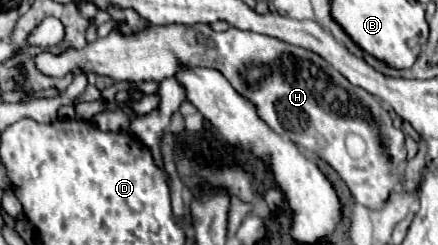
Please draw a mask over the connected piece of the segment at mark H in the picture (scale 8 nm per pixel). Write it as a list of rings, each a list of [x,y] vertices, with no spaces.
[[[169,24],[169,26],[149,26],[143,32],[137,32],[133,36],[121,36],[111,32],[105,38],[97,38],[93,44],[87,44],[81,50],[67,48],[61,54],[41,52],[33,58],[35,68],[53,78],[65,78],[67,74],[97,74],[97,76],[109,76],[115,82],[139,82],[139,80],[155,80],[161,82],[163,78],[171,78],[179,64],[183,66],[207,66],[219,70],[229,84],[243,96],[257,106],[257,114],[261,120],[265,120],[277,134],[283,138],[295,142],[299,148],[309,150],[311,154],[323,158],[329,166],[337,170],[337,174],[343,178],[343,182],[349,186],[353,198],[357,204],[369,206],[369,208],[381,208],[385,200],[389,198],[391,190],[397,190],[401,186],[401,174],[399,164],[405,162],[405,134],[399,128],[393,128],[391,116],[387,110],[379,104],[375,96],[365,92],[363,88],[353,86],[349,80],[339,76],[329,62],[325,62],[319,54],[287,44],[283,40],[245,32],[239,28],[229,28],[225,32],[213,32],[207,24]]]

